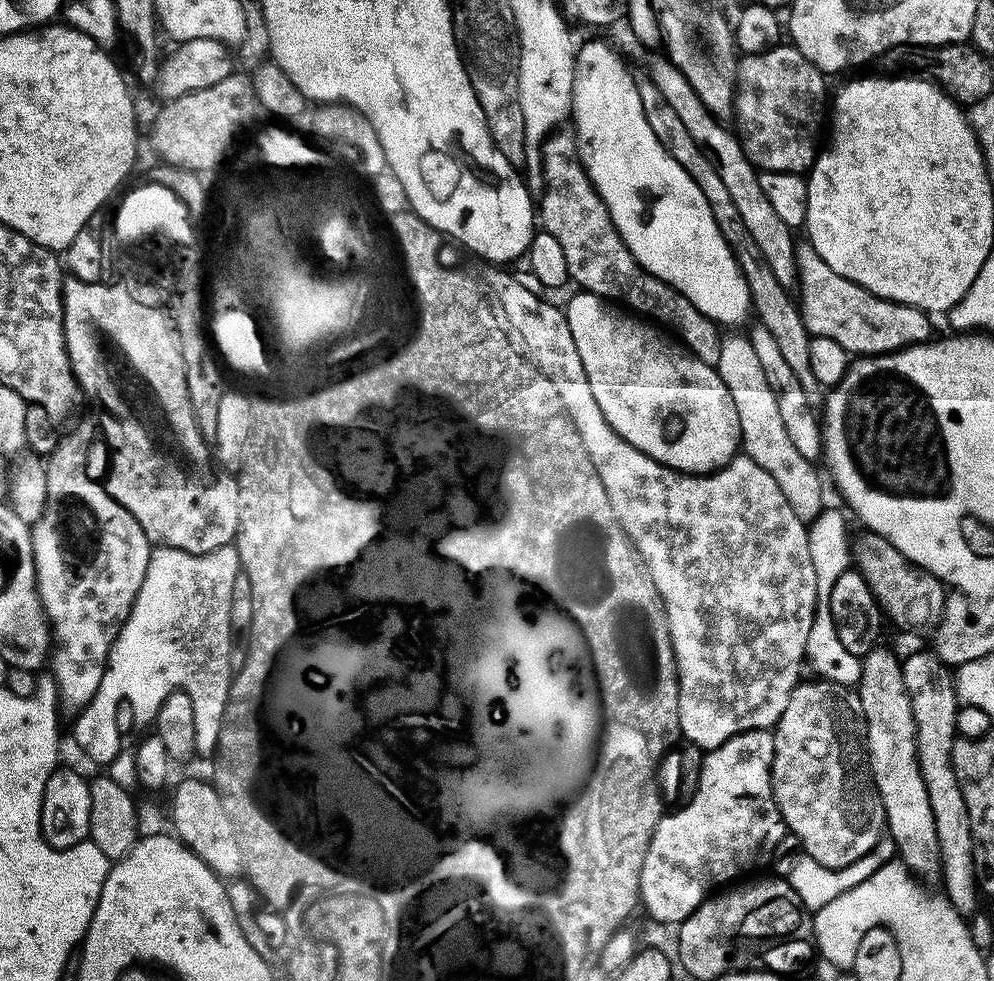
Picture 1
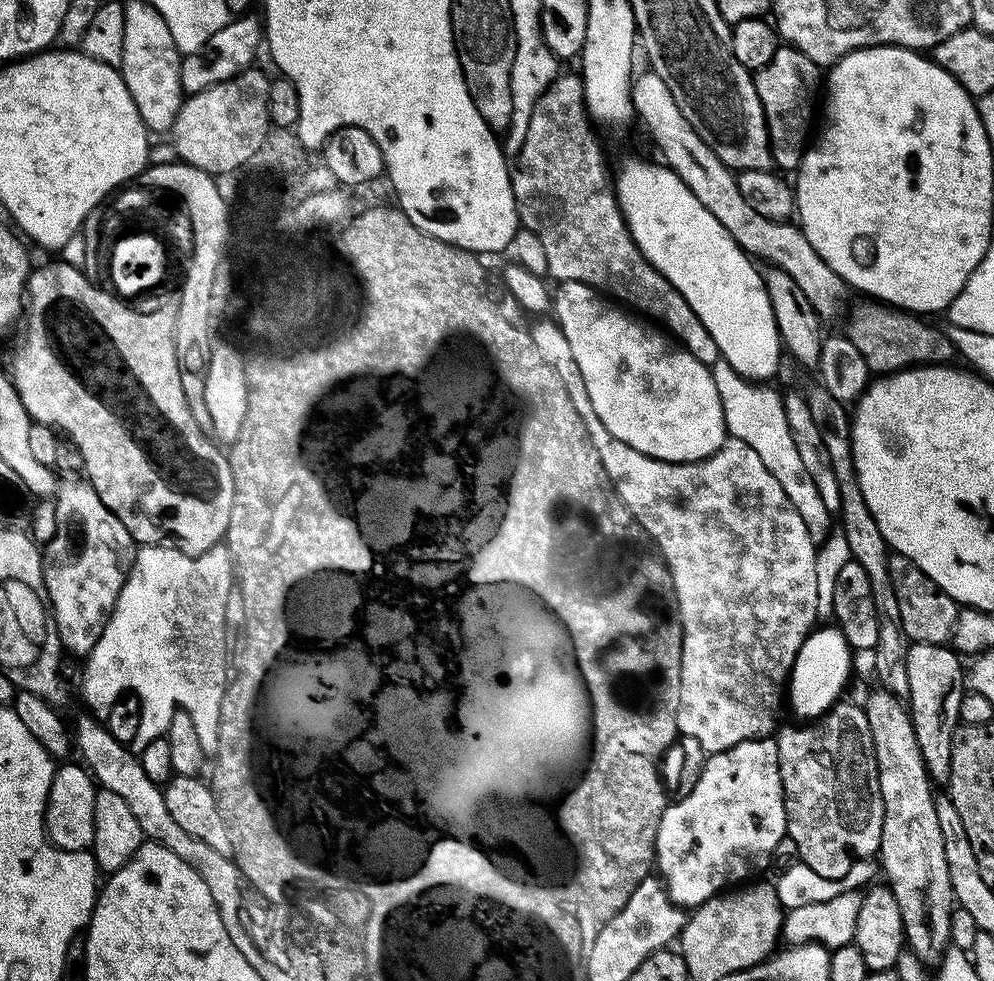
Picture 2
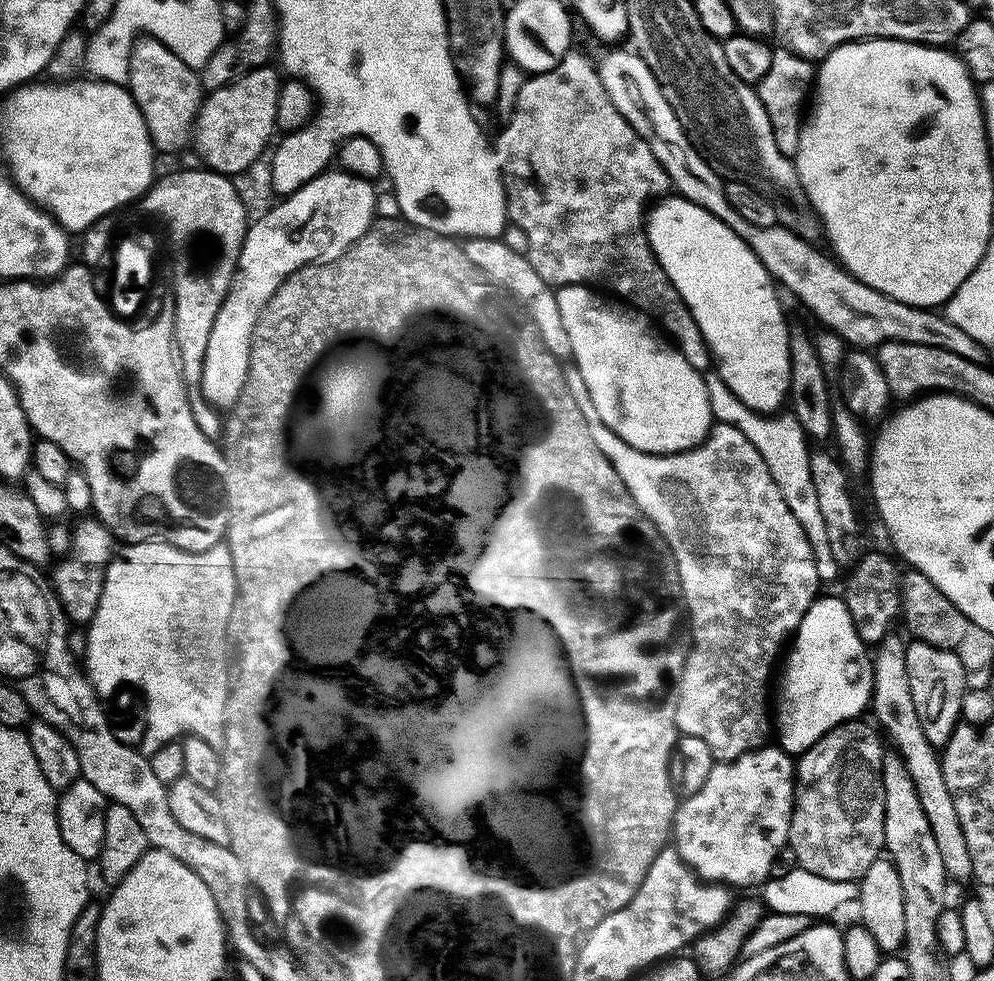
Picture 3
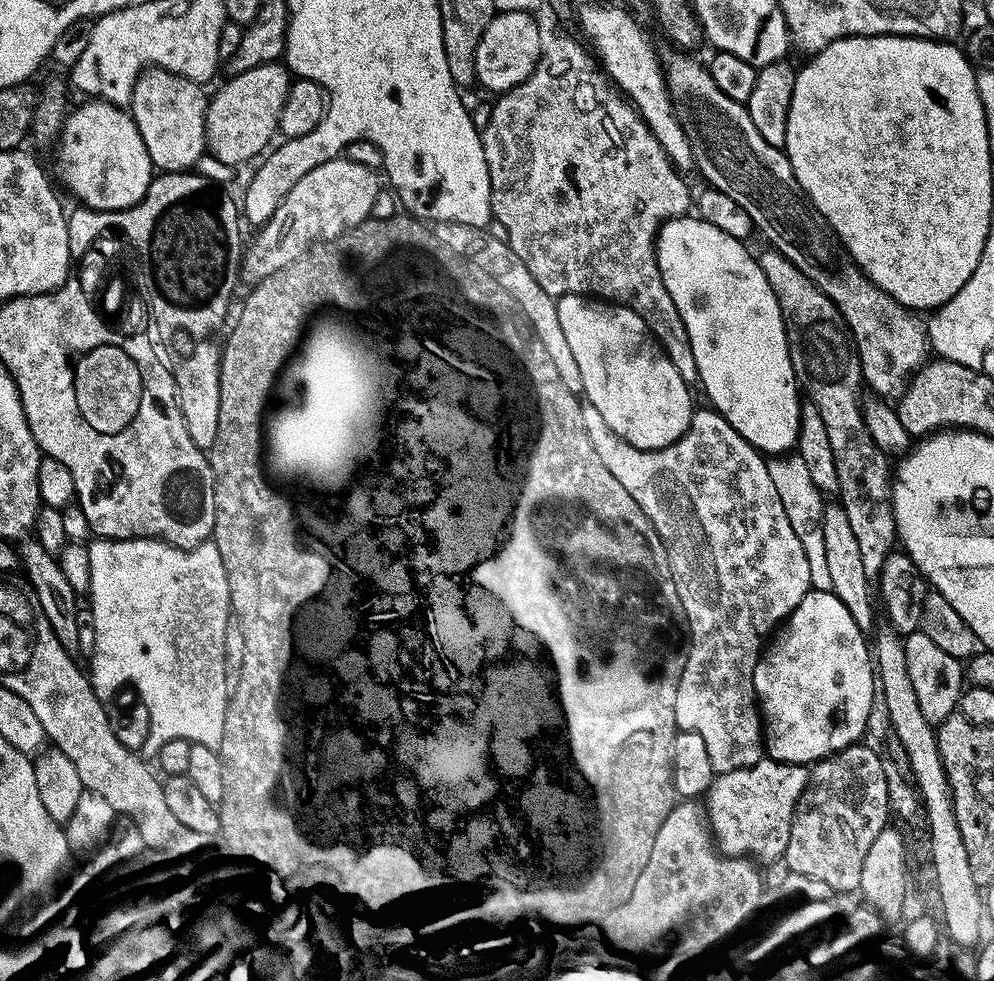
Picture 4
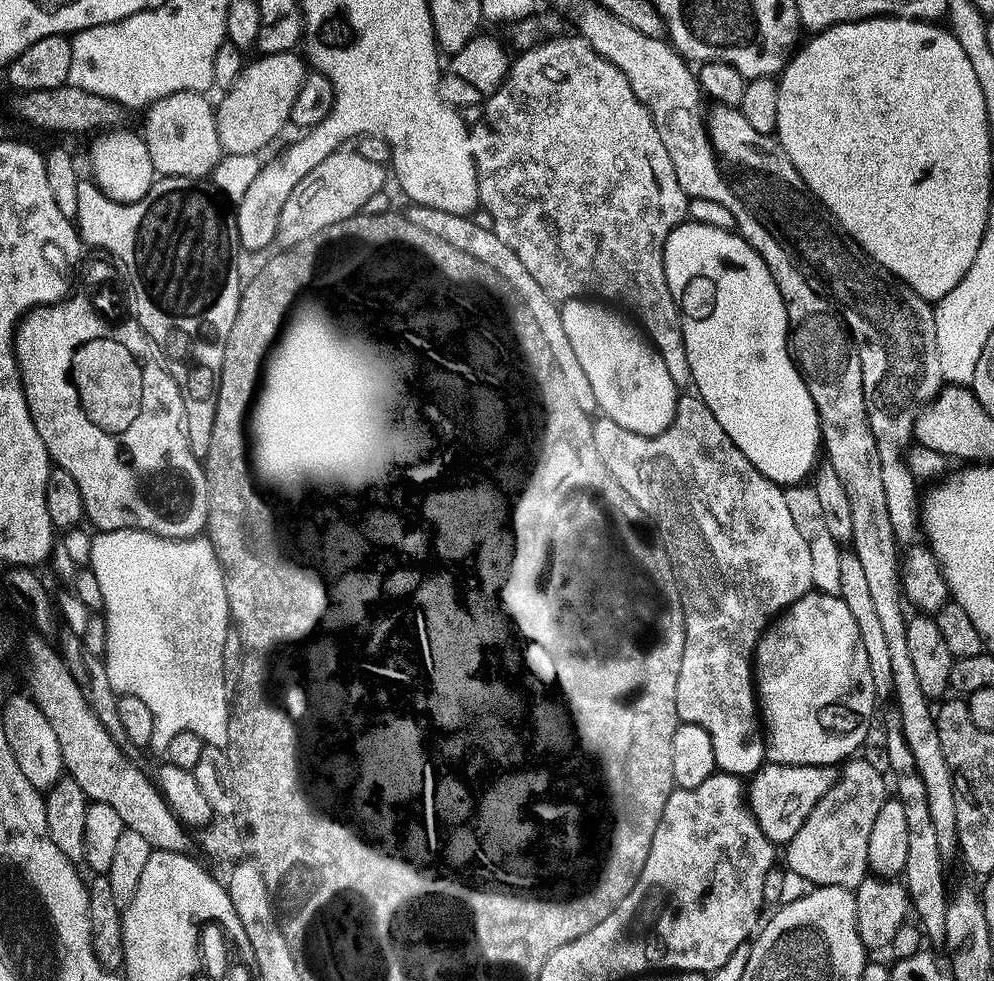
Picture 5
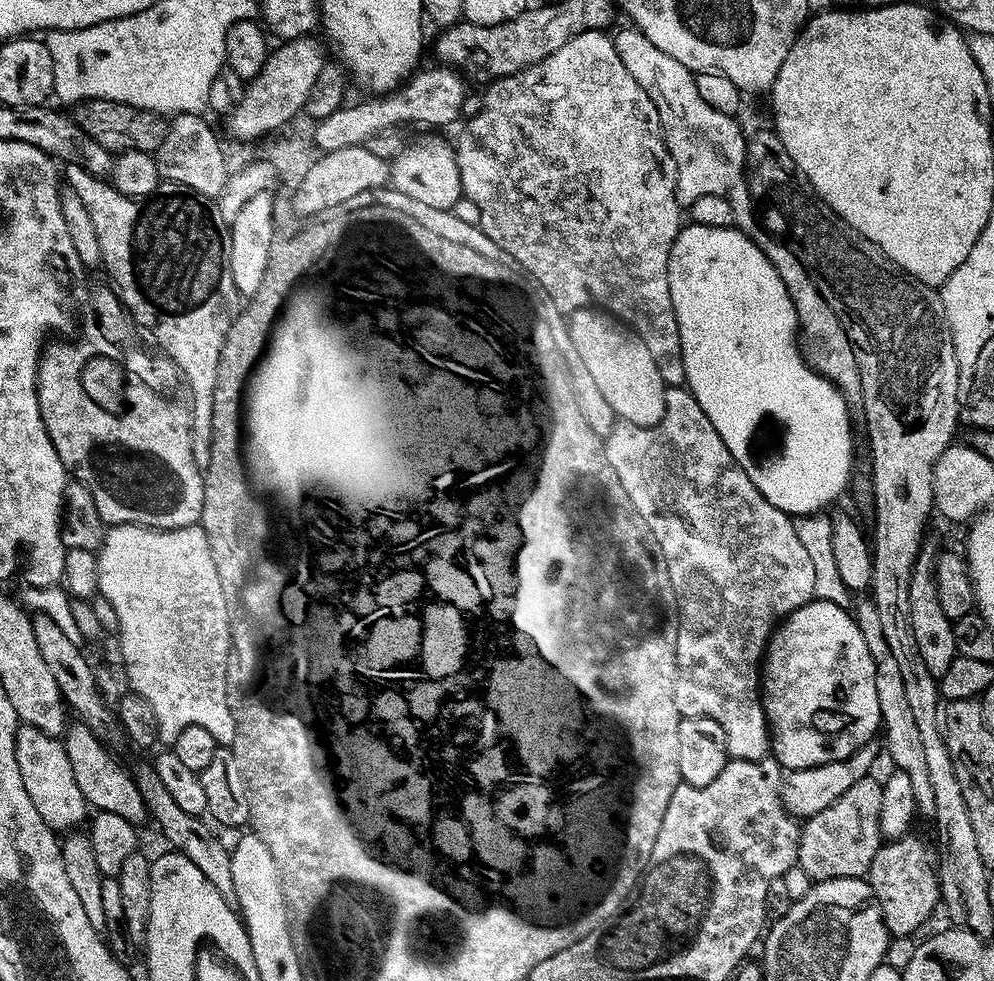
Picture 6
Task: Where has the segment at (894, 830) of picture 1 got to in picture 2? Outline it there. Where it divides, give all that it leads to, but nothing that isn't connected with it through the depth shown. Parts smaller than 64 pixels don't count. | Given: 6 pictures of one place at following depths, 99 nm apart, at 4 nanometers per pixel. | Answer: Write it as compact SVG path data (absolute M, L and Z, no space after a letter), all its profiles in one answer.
M883 686L877 689L869 694L868 701L863 701L862 707L870 722L884 803L878 864L898 902L907 947L917 960L936 962L950 942L950 914L954 907L950 870L946 870L946 854L942 850L942 830L938 830L937 797L932 796L934 784L924 768L905 701Z

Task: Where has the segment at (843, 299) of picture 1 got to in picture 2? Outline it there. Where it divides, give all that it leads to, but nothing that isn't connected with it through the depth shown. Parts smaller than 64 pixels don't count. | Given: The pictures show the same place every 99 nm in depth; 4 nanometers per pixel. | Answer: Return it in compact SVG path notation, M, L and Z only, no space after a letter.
M864 302L848 316L848 325L842 328L843 335L854 342L858 354L866 358L869 369L876 374L898 372L902 368L910 368L921 364L948 364L951 356L957 351L950 342L947 331L923 324L921 317L885 306L880 302Z

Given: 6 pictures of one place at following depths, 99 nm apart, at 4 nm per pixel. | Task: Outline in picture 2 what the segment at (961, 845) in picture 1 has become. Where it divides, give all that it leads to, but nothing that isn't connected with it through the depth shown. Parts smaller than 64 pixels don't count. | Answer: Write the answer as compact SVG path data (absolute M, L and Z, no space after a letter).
M913 643L906 654L906 674L910 682L910 690L906 697L910 709L914 734L918 738L918 750L922 754L922 762L928 771L929 780L937 785L947 785L951 772L951 740L960 724L960 703L966 691L966 668L960 665L961 657L951 647L942 644Z

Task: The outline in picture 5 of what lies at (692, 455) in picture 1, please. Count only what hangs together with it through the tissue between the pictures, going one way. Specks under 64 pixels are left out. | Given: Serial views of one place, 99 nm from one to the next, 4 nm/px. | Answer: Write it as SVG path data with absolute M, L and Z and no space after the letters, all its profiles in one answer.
M592 298L565 300L559 305L562 330L566 330L575 357L590 378L591 389L594 390L599 411L605 412L608 415L605 417L611 423L622 426L626 430L634 430L634 434L657 436L672 425L678 399L676 383L674 378L670 378L670 370L666 370L666 362L660 357L659 351L646 339L645 333L631 319L623 320L619 316L621 315L619 311L611 312L608 308L611 307Z

